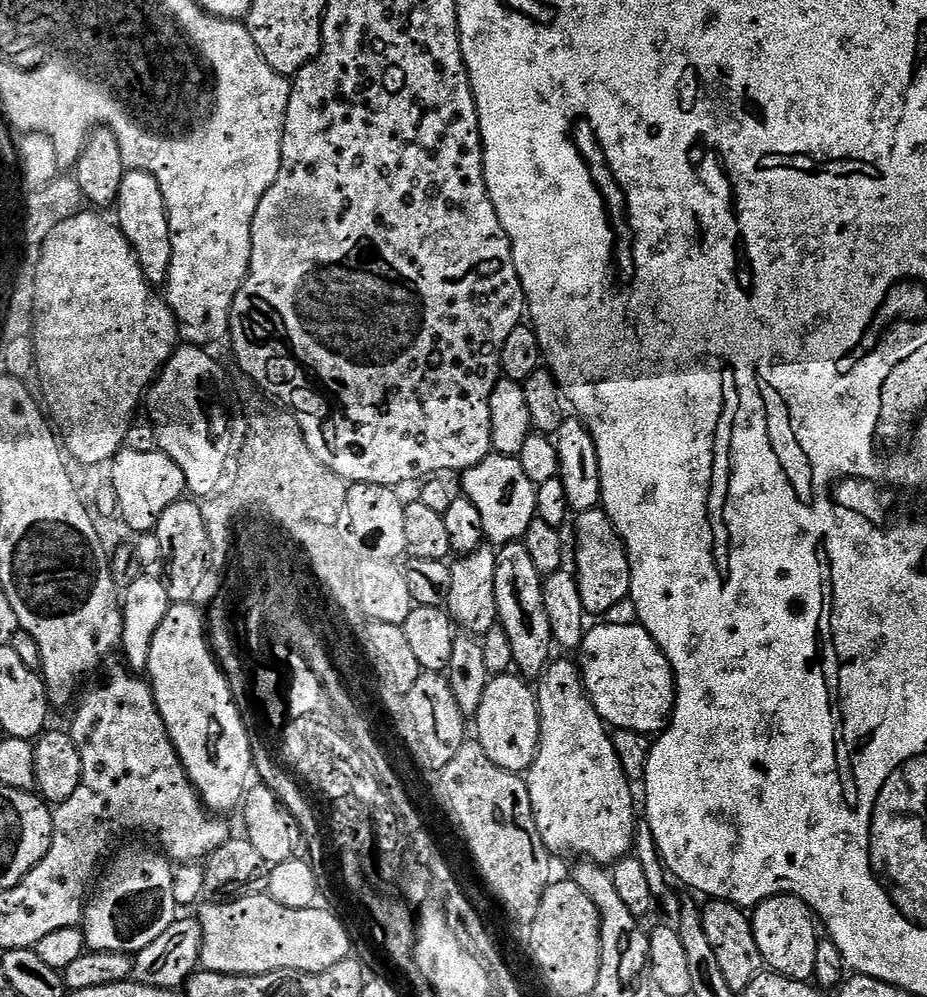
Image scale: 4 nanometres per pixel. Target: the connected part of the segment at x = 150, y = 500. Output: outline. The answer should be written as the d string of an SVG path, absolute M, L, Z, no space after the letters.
M123 447L112 457L111 468L110 482L117 494L119 519L124 527L134 534L155 533L156 524L162 518L162 514L166 514L168 507L185 495L182 470L178 470L176 463L159 450L142 453Z

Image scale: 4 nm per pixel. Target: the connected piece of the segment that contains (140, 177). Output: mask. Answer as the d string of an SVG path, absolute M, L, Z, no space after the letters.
M128 170L122 178L120 193L114 205L114 212L120 215L118 226L126 239L132 243L138 262L149 284L160 286L168 279L172 257L172 235L168 225L168 206L162 198L159 182L151 172Z

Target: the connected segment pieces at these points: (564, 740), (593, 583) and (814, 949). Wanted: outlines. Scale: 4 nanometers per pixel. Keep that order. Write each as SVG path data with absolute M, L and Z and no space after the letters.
M557 659L555 662L549 663L542 679L538 684L538 703L540 706L540 746L536 749L536 757L531 768L526 773L528 781L528 789L530 790L530 802L534 810L534 818L538 826L538 834L542 838L542 842L548 848L549 852L568 856L573 852L574 855L580 856L576 858L587 858L593 864L601 866L612 866L617 861L627 857L633 851L633 840L636 834L636 824L638 814L636 814L636 800L632 797L633 785L629 783L626 774L623 772L622 762L619 761L618 754L615 752L615 746L612 744L612 736L606 727L604 719L596 712L596 708L592 705L591 698L588 697L588 691L584 688L584 679L580 676L580 669L575 663L572 664L568 660Z
M603 507L579 513L574 520L578 594L582 594L582 606L589 617L604 618L608 610L618 602L629 599L632 590L632 575L628 561L628 549L617 534L614 522L610 522Z
M772 896L751 909L750 919L758 950L762 950L762 958L771 971L795 980L811 981L815 977L821 937L816 936L818 921L811 908L796 896Z

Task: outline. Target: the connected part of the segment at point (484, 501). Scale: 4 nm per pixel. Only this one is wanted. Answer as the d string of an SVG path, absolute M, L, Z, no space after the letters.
M493 454L487 456L478 466L467 468L459 477L462 495L478 508L482 514L482 526L487 543L503 546L523 541L530 522L537 519L536 490L537 485L526 478L519 459L515 456Z

